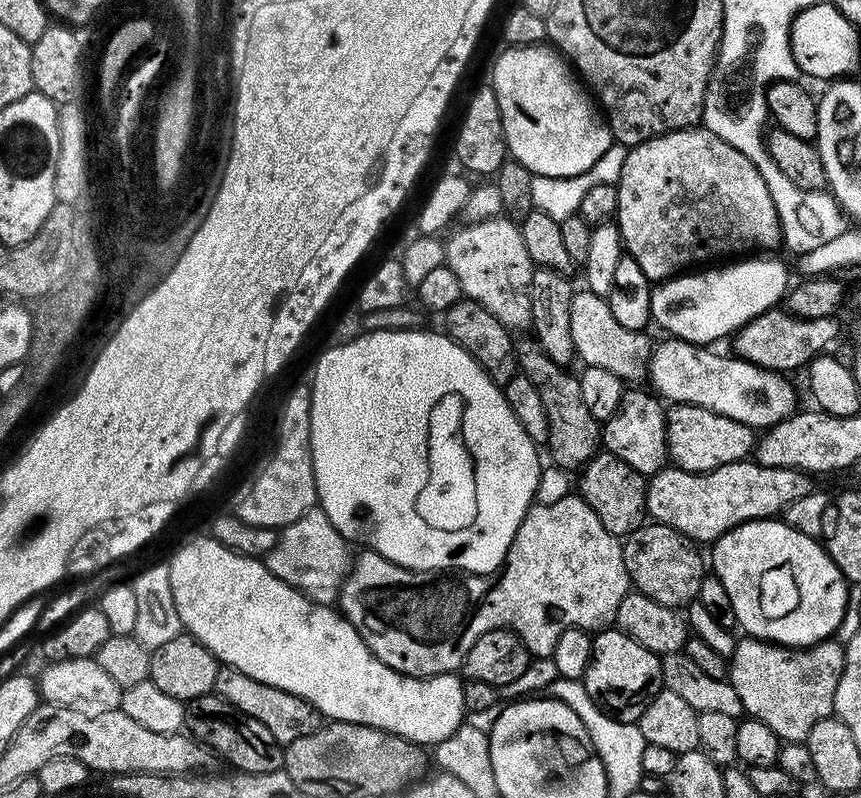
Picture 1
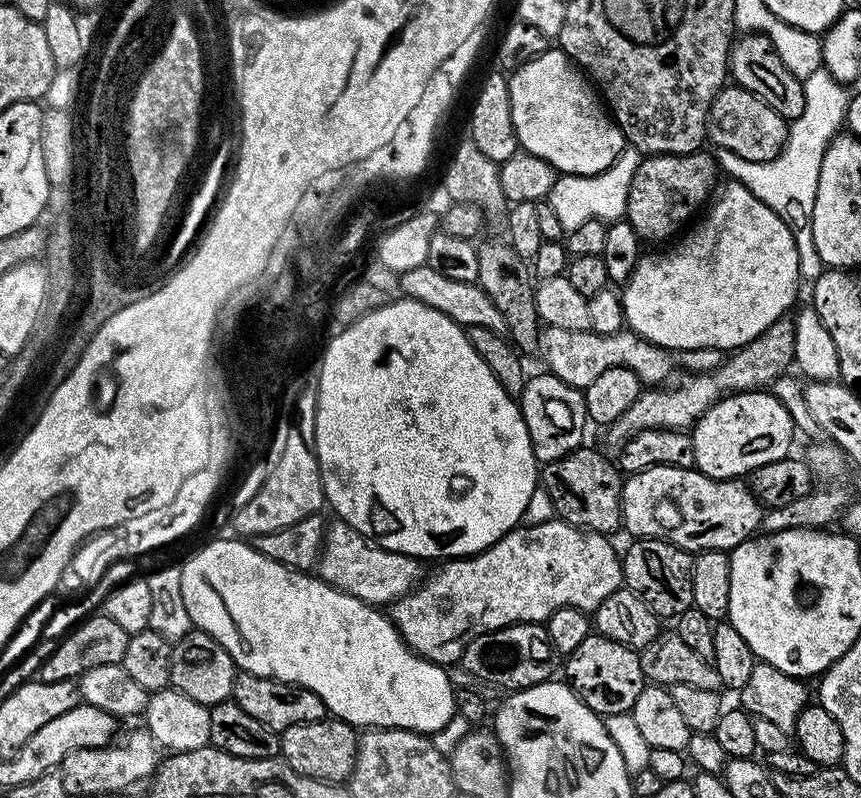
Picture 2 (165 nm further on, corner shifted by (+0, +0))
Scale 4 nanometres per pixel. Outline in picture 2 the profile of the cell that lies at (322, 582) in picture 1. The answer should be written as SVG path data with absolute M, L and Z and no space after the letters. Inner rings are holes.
M336 522L333 528L331 525L327 529L324 546L318 561L318 576L330 586L334 586L362 602L373 606L388 606L412 592L421 583L420 568L422 568L421 561L416 560L413 556L386 550L379 544L372 543L367 536L351 528L349 524Z

